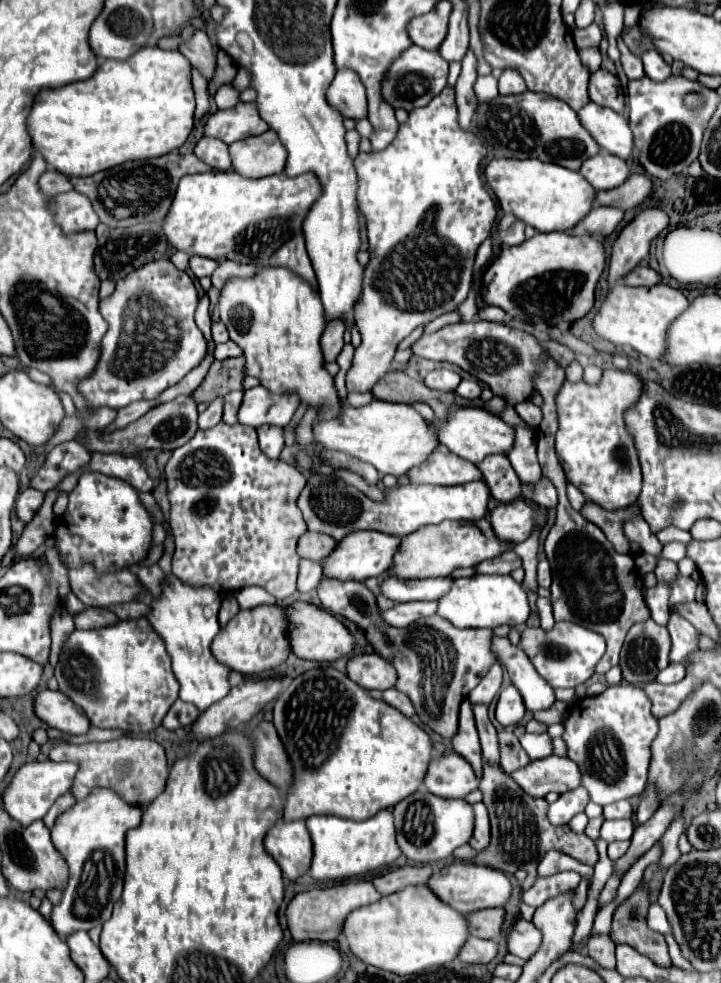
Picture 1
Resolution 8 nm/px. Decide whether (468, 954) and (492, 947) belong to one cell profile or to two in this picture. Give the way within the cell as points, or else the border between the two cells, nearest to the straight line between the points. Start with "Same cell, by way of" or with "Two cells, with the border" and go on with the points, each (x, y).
Same cell, by way of (481, 955)

